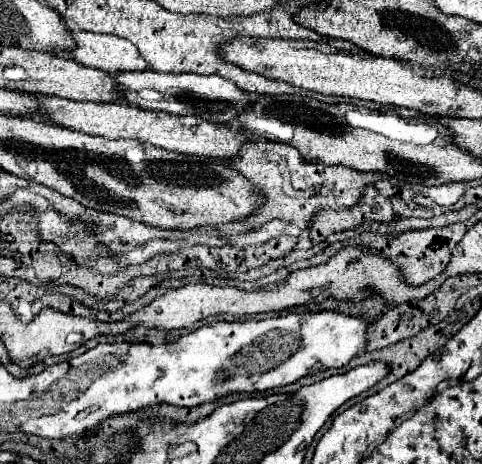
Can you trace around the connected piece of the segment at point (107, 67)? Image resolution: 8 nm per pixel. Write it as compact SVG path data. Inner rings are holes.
M72 33L78 47L70 53L82 65L102 69L106 73L116 71L146 71L148 63L138 53L136 45L122 37L100 33Z

